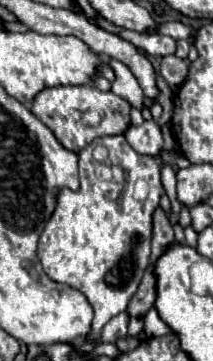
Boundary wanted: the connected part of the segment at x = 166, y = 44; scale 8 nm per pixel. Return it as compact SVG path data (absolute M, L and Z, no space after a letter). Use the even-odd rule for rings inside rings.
M97 16L99 24L103 28L107 28L109 32L115 32L119 34L123 40L131 42L137 50L145 52L147 56L167 56L167 54L173 54L175 52L175 40L171 36L163 36L163 34L139 34L139 32L133 32L133 30L123 30L115 24L109 24L107 20L103 20L101 16Z

